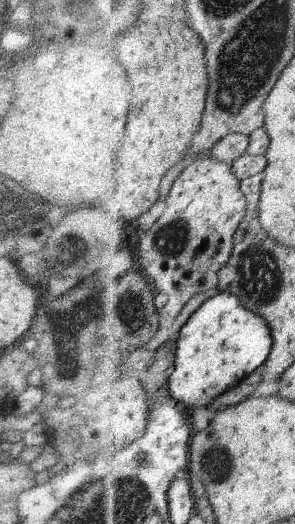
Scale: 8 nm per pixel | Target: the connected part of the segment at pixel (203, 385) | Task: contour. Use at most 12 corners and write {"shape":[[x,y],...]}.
{"shape":[[237,294],[181,329],[171,397],[210,406],[265,366],[272,327]]}

